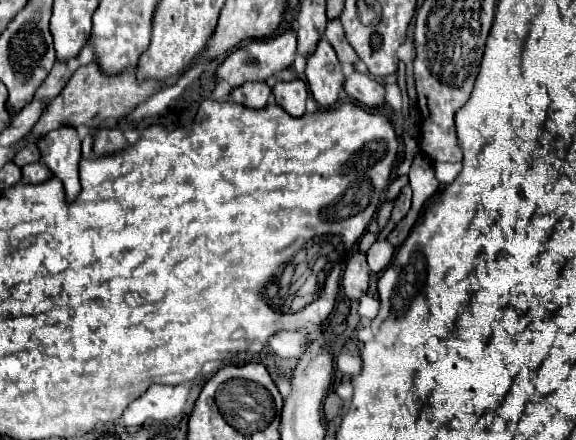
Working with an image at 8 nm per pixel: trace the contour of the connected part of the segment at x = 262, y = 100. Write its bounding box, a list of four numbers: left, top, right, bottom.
[232,83,270,109]

